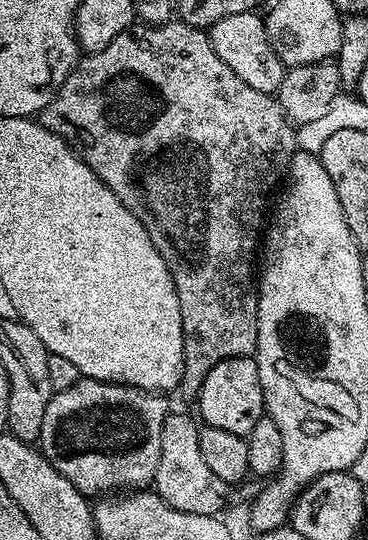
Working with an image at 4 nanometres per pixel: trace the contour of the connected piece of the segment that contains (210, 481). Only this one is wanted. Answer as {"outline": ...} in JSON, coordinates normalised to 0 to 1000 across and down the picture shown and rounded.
{"outline":[[[473,761],[454,769],[435,811],[435,863],[418,880],[413,904],[448,933],[500,952],[592,956],[614,933],[620,898],[598,893],[598,885],[587,885],[587,876],[554,856],[543,841],[543,785],[519,770]]]}

